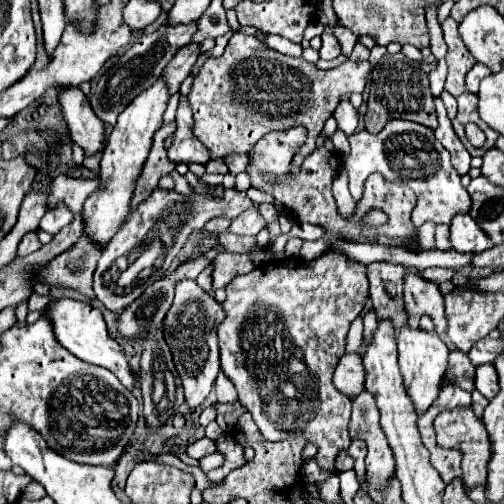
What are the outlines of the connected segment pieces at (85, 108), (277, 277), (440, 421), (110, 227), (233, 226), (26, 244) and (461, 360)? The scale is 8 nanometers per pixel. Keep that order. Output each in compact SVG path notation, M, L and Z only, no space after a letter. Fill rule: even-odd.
M60 87L58 103L68 123L72 141L78 143L86 155L100 151L104 143L104 123L94 115L90 101L80 91L80 87Z
M326 251L312 261L300 257L268 261L264 267L234 277L226 285L226 295L222 303L226 319L218 325L220 361L224 375L238 391L240 403L250 411L264 439L282 441L288 437L304 437L318 447L318 455L314 457L316 463L326 471L336 471L338 451L346 451L352 439L348 435L350 397L344 397L332 385L332 373L346 353L350 321L360 315L368 299L364 265L348 259L340 251Z
M452 409L452 411L444 411L436 417L434 421L434 429L438 435L438 443L442 447L454 447L460 449L464 453L462 459L462 477L464 477L464 489L474 489L478 485L486 483L486 475L488 475L488 459L490 459L490 441L488 441L488 433L484 429L484 423L474 415L472 409Z
M158 77L148 89L138 93L130 101L130 105L124 109L124 113L120 113L112 129L112 135L108 139L108 145L104 149L104 157L100 163L100 177L104 179L104 185L86 199L84 209L82 209L84 219L88 219L86 233L92 233L100 245L106 245L108 239L114 237L114 233L122 227L126 215L130 213L130 199L132 199L134 183L148 157L152 137L162 127L162 115L168 107L168 101L170 101L168 83L162 77Z
M250 207L242 215L238 215L236 219L232 219L228 231L236 233L236 235L258 235L258 231L264 229L266 226L267 224L264 223L264 219L258 213L258 209Z
M26 233L24 237L22 237L22 241L20 241L20 245L18 245L18 257L24 257L24 255L28 255L28 253L34 253L36 249L40 249L40 241L38 241L38 237L36 237L36 233Z
M452 351L450 359L448 359L448 369L446 369L442 387L460 385L460 389L470 393L474 389L474 371L476 371L476 367L470 365L470 361L464 353Z

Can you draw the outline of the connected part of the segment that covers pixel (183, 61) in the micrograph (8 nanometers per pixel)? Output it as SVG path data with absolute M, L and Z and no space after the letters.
M188 43L168 63L168 69L164 69L162 77L168 79L172 93L176 93L180 89L180 83L190 75L192 67L194 67L194 63L198 59L198 55L200 55L200 45L198 43Z

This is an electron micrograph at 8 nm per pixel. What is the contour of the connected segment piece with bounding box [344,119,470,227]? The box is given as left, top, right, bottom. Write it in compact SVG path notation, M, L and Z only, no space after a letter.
M394 119L388 121L380 133L358 131L348 137L350 155L344 161L348 171L348 185L354 199L362 197L362 185L368 175L382 173L388 181L400 181L416 193L416 207L412 211L412 223L420 227L424 221L434 221L450 225L456 213L466 213L470 209L470 195L460 183L460 175L450 163L450 153L436 141L434 131L426 125Z

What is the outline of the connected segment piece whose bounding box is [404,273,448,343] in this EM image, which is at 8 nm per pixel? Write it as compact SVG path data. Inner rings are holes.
M406 273L404 275L404 303L408 315L430 315L436 323L436 331L440 333L442 341L448 343L444 333L446 319L444 319L444 297L436 283L426 281L420 273Z

